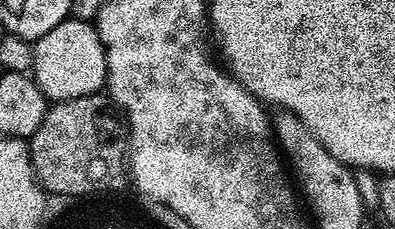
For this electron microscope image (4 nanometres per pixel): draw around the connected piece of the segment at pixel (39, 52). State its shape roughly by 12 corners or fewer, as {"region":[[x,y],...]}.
{"region":[[64,19],[33,43],[46,100],[98,94],[107,53],[88,19]]}

